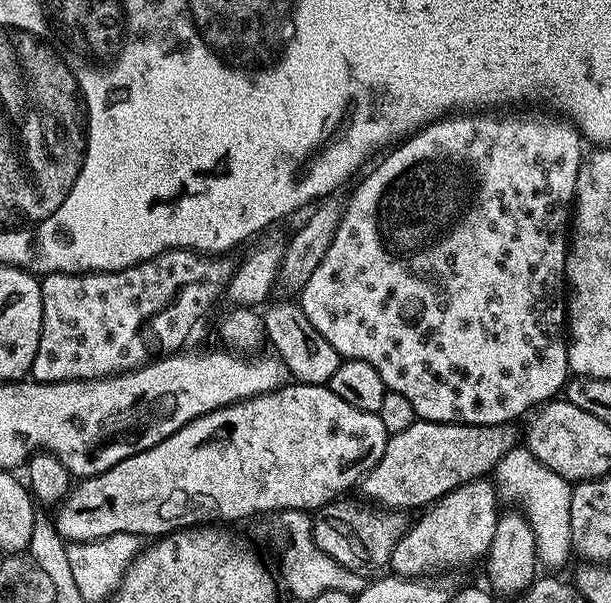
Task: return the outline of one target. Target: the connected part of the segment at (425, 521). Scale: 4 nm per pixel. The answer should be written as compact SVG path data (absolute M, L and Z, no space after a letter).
M481 478L461 484L447 496L435 500L411 528L409 525L403 531L390 555L389 571L400 576L422 578L433 573L430 572L433 568L446 570L449 564L485 557L492 546L492 538L496 538L496 522L500 515L498 496L499 489L489 479Z

